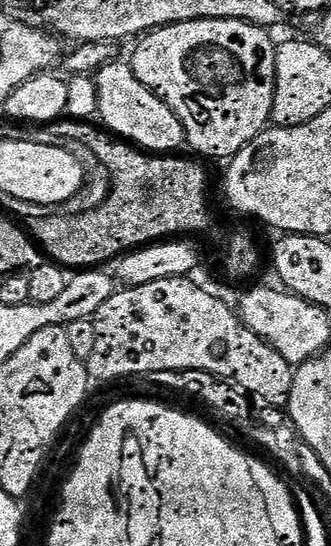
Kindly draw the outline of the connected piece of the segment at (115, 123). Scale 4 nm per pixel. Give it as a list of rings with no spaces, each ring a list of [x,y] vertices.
[[[122,59],[106,64],[95,74],[96,90],[99,97],[100,119],[113,134],[119,138],[136,144],[139,148],[156,155],[168,155],[177,152],[181,146],[184,147],[187,137],[184,124],[171,107],[161,100],[152,89],[146,88],[144,84],[134,75],[129,62]]]

